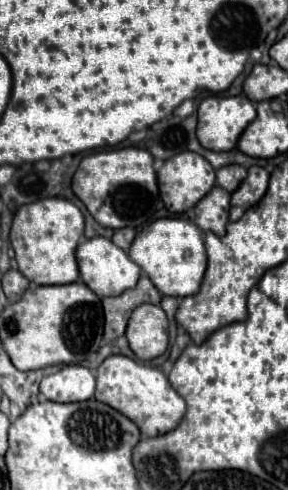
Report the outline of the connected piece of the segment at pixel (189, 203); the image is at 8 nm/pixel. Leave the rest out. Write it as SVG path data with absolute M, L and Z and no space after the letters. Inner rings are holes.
M183 151L165 161L157 179L165 207L171 213L185 213L213 189L215 169L199 153Z

